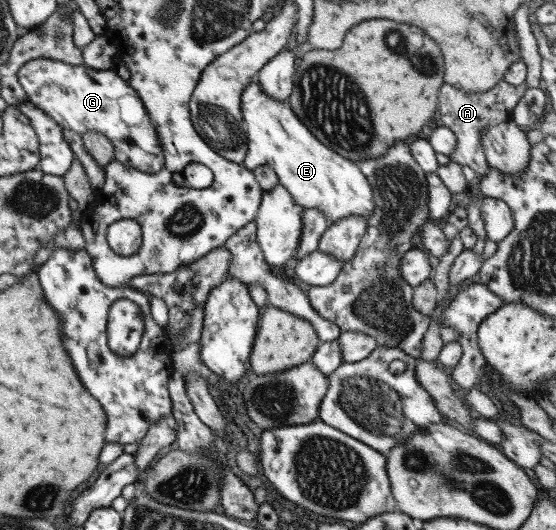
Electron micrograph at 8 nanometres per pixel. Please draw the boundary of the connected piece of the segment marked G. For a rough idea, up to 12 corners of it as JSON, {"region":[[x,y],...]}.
{"region":[[35,58],[21,89],[62,130],[158,175],[162,145],[114,69]]}

